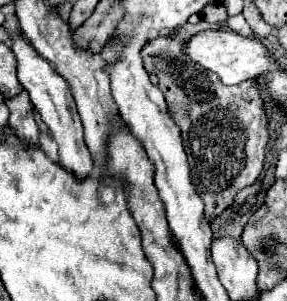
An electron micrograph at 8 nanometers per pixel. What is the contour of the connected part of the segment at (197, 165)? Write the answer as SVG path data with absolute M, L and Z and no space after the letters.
M157 36L149 40L143 50L143 66L149 74L157 76L157 88L163 92L165 102L169 106L169 114L175 120L175 124L181 128L183 136L183 146L189 158L191 166L191 182L199 196L205 202L205 218L213 220L217 218L225 208L233 204L233 198L237 192L243 188L251 186L263 172L263 162L265 162L265 148L269 142L269 132L267 132L267 120L265 120L265 108L261 100L261 90L255 80L247 80L235 86L225 86L217 76L201 66L195 66L185 54L181 44L185 44L187 38L181 36Z

